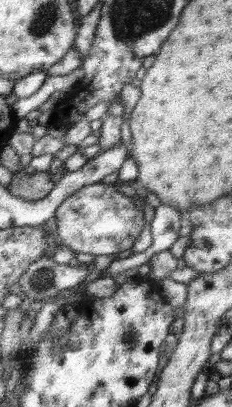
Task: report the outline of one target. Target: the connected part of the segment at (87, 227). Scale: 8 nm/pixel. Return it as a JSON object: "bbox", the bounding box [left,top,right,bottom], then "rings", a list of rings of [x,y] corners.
{"bbox":[54,183,145,256],"rings":[[[99,183],[82,187],[56,209],[54,217],[58,223],[55,235],[61,237],[63,243],[74,252],[89,253],[93,256],[111,255],[131,249],[131,245],[139,239],[145,227],[143,210],[131,197],[119,191],[115,197],[115,184]]]}

